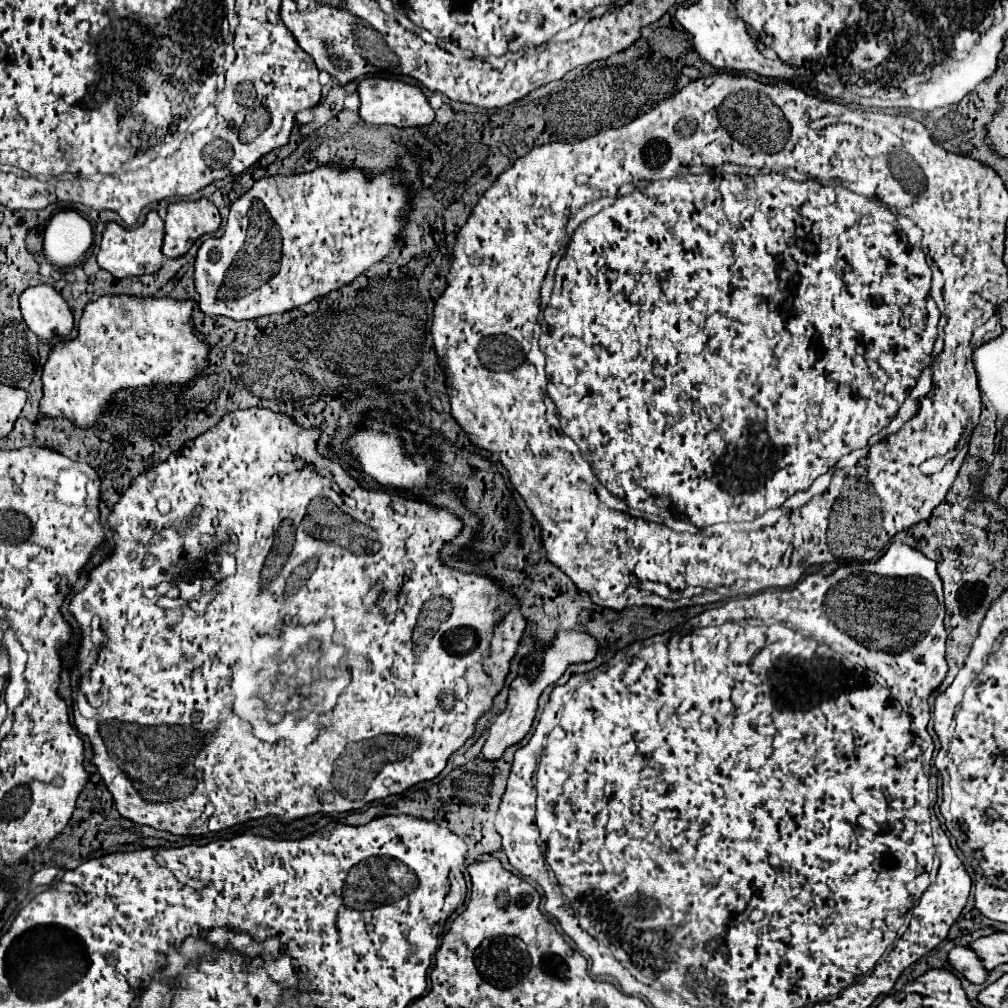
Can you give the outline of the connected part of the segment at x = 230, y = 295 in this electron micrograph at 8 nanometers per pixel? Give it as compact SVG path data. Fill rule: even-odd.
M321 166L321 168L317 168L313 172L303 172L290 176L271 176L271 178L263 178L263 180L255 182L251 192L243 194L231 206L231 212L229 212L229 218L227 218L227 226L225 226L225 234L221 238L207 238L201 244L201 248L197 250L193 284L195 284L195 292L199 294L199 300L197 300L199 310L205 312L207 316L227 316L227 318L233 318L233 320L255 320L255 318L269 316L269 314L289 312L289 310L293 310L297 306L303 306L303 304L315 300L317 296L325 296L331 290L337 290L337 288L353 282L355 276L363 274L371 264L375 264L381 258L385 258L399 244L397 236L395 236L399 232L399 228L401 228L399 212L409 208L407 206L409 194L403 192L403 190L407 190L407 188L403 188L403 184L393 184L391 176L385 176L385 174L379 176L377 174L375 178L369 178L369 176L365 176L359 170L339 170L335 166L333 168L331 166Z

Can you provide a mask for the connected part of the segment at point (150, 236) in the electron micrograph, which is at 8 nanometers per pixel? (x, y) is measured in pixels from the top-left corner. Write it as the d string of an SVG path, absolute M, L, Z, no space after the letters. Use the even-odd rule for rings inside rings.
M155 210L147 214L147 220L137 226L137 228L121 228L117 222L109 222L103 230L101 238L101 248L97 254L97 264L101 270L107 270L113 278L121 280L127 276L143 276L143 274L155 274L161 264L163 264L163 254L161 254L161 244L163 244L163 220Z

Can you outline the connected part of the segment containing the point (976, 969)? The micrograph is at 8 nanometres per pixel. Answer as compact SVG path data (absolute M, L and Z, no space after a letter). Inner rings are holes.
M955 946L947 954L949 970L955 974L963 974L963 978L971 984L981 984L987 978L987 970L983 968L983 962L977 958L977 954L969 946Z

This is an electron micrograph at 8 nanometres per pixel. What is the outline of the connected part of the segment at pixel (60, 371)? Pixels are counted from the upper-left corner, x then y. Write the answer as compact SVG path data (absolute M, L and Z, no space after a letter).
M105 296L97 302L87 304L85 314L79 322L79 336L65 344L57 344L49 354L47 364L43 366L43 400L41 412L49 418L69 418L77 426L87 428L95 424L95 418L109 408L113 394L121 388L131 386L151 386L151 384L173 384L173 382L191 382L207 368L209 346L193 334L191 312L195 302L175 300L175 298L119 298Z

